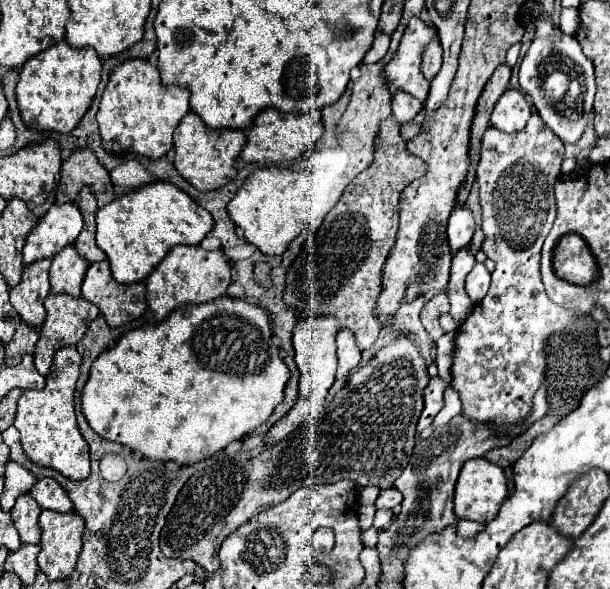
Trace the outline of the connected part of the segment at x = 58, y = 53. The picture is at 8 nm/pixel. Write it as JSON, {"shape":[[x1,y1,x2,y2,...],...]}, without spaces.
{"shape":[[60,41,28,59,20,71,16,99,28,129,70,133,88,111,100,83,102,61,94,49,76,49]]}

